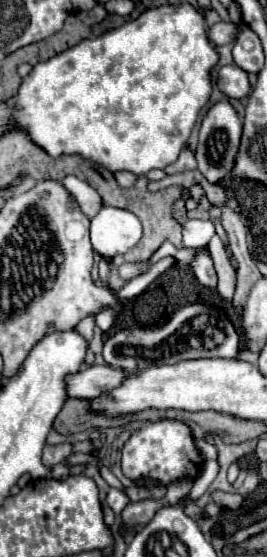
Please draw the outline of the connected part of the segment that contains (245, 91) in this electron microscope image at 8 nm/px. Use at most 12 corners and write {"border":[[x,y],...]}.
{"border":[[237,65],[221,67],[217,87],[229,99],[251,89]]}

